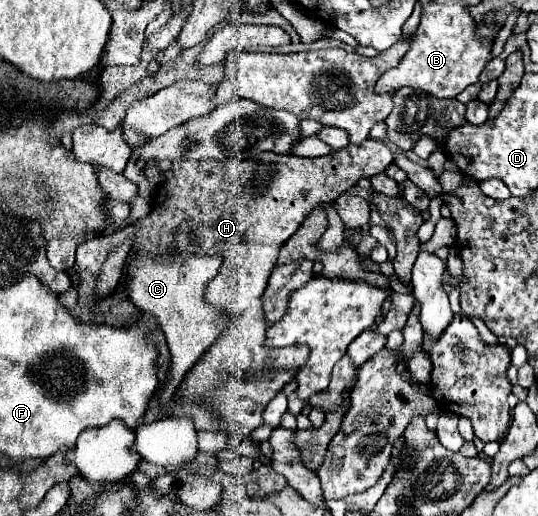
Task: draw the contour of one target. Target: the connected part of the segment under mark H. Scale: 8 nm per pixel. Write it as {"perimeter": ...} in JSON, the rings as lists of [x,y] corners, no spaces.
{"perimeter":[[[365,139],[361,145],[347,145],[343,149],[333,151],[331,155],[315,159],[277,153],[261,153],[257,159],[247,161],[179,159],[173,161],[171,171],[175,173],[175,177],[161,187],[155,209],[135,223],[135,255],[147,255],[149,245],[185,245],[187,255],[201,253],[223,257],[219,273],[207,283],[205,301],[225,315],[227,327],[223,329],[223,335],[215,339],[209,351],[189,369],[177,395],[181,399],[189,399],[193,403],[211,407],[213,415],[219,415],[221,423],[237,423],[237,439],[247,437],[247,423],[263,423],[263,409],[267,407],[267,403],[307,363],[307,345],[291,345],[283,349],[267,349],[263,345],[265,323],[261,319],[261,295],[265,291],[267,277],[271,275],[271,269],[277,263],[277,255],[283,241],[287,241],[299,229],[309,211],[323,203],[333,203],[341,193],[357,185],[359,179],[383,173],[389,163],[389,147],[375,139]]]}

